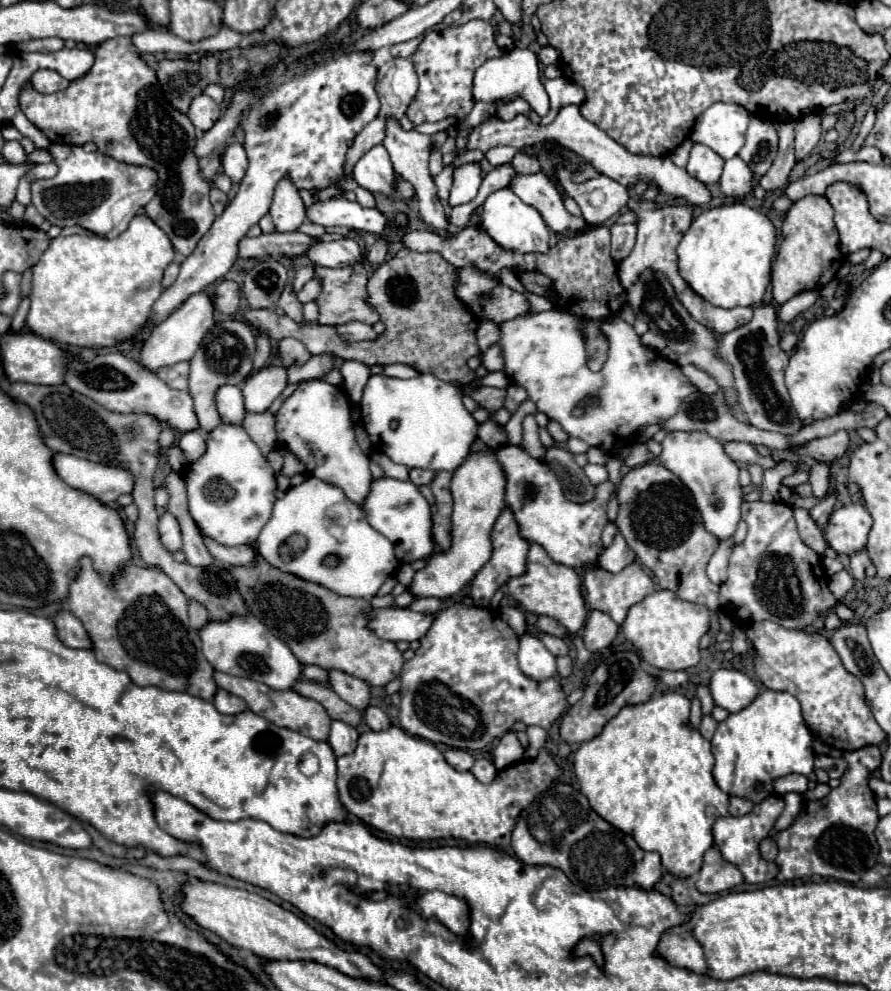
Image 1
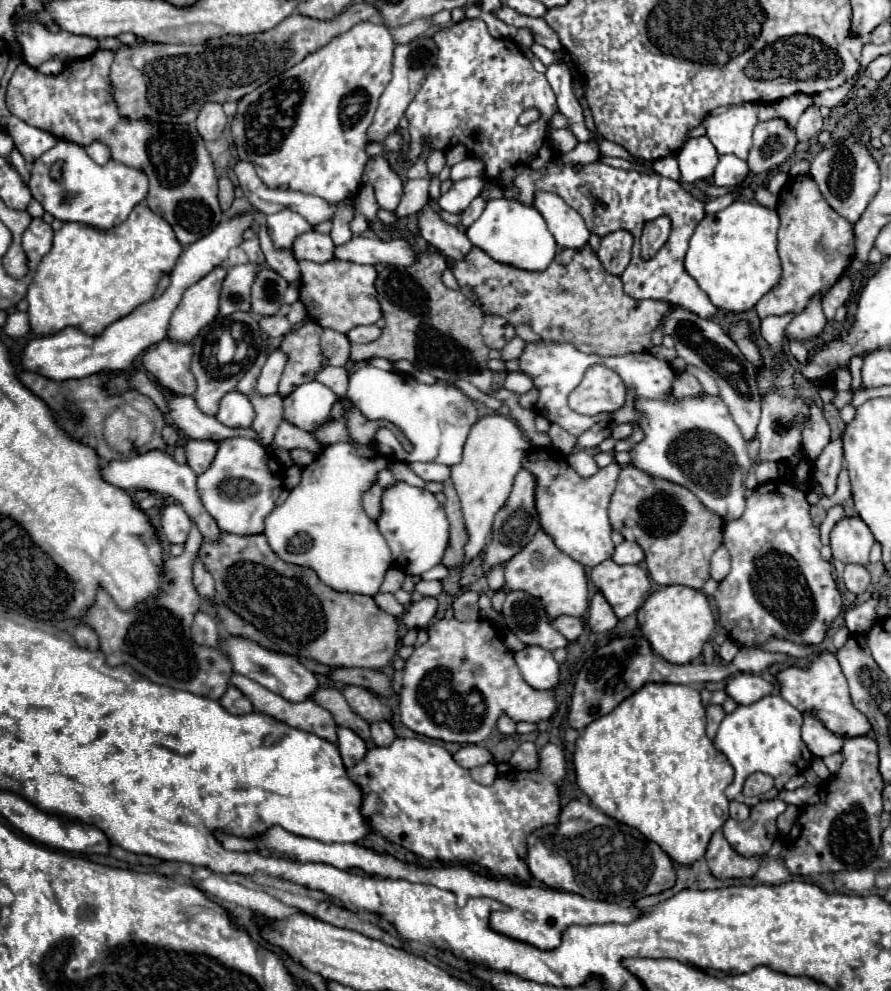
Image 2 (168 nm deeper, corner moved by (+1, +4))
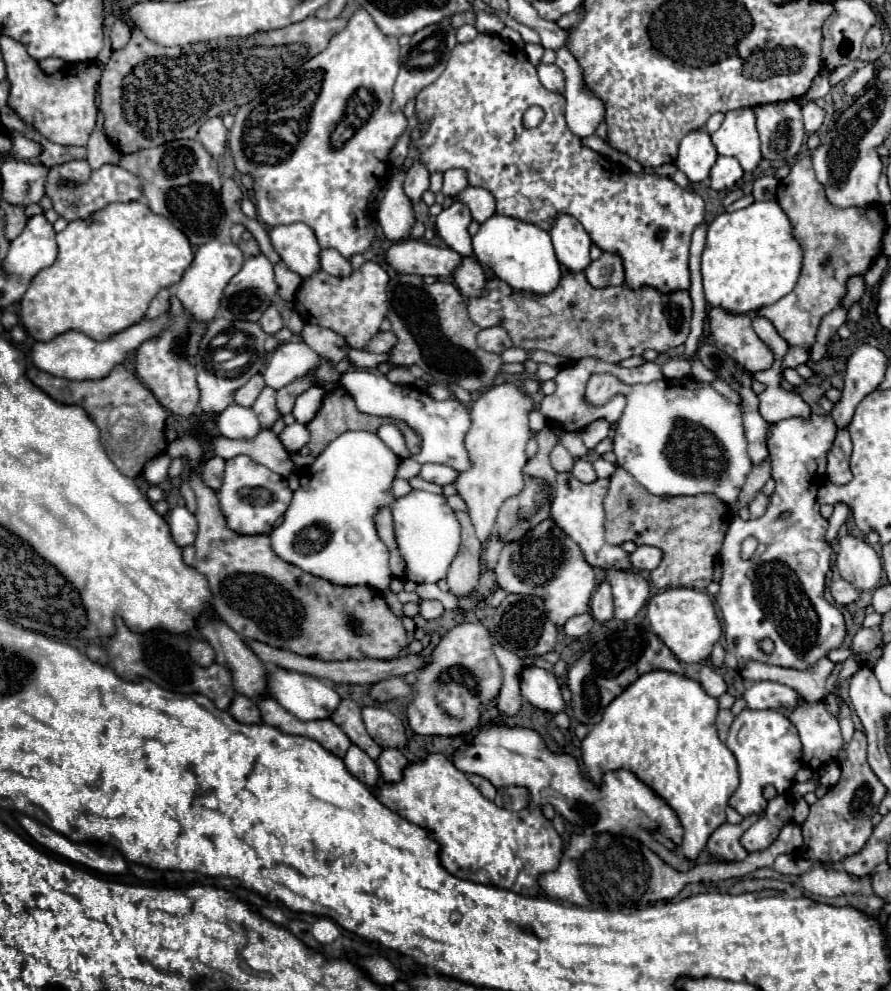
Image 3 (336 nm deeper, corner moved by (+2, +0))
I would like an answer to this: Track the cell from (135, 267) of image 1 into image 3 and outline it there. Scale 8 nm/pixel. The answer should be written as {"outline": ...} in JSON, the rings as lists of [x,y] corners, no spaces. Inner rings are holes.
{"outline":[[[135,200],[135,202],[129,202],[129,204],[111,204],[111,206],[107,206],[107,208],[99,210],[99,212],[95,212],[95,214],[89,216],[87,220],[73,220],[73,222],[69,222],[69,226],[67,226],[63,232],[57,234],[57,244],[59,244],[57,260],[53,262],[53,266],[41,270],[41,272],[33,278],[33,282],[29,284],[25,296],[21,298],[21,312],[19,312],[21,324],[25,326],[25,330],[27,330],[35,340],[51,340],[51,338],[55,338],[55,336],[59,336],[59,334],[63,334],[63,332],[69,332],[69,330],[83,332],[83,334],[87,334],[87,336],[93,338],[93,340],[107,340],[109,336],[113,336],[113,334],[117,334],[117,332],[123,332],[125,328],[129,328],[129,326],[133,326],[133,324],[137,324],[137,322],[141,322],[143,316],[145,316],[145,312],[147,312],[149,302],[153,300],[153,296],[157,296],[157,292],[159,292],[161,288],[169,288],[169,286],[173,286],[175,282],[179,282],[179,278],[183,276],[185,268],[193,262],[193,248],[191,248],[187,236],[185,236],[179,228],[175,228],[165,216],[153,214],[153,212],[149,210],[149,206],[147,206],[145,202],[141,202],[141,200]]]}

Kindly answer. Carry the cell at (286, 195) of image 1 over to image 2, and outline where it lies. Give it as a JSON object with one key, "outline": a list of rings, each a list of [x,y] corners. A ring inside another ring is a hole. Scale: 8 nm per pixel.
{"outline":[[[276,212],[268,216],[268,232],[276,248],[290,248],[292,240],[310,228],[298,212]]]}

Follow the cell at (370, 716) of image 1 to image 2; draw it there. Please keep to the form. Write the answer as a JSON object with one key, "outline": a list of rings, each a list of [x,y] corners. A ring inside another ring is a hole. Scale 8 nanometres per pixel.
{"outline":[[[386,720],[372,722],[372,724],[370,724],[370,732],[372,732],[372,740],[374,740],[376,746],[388,746],[388,744],[396,738],[392,726],[390,726]]]}

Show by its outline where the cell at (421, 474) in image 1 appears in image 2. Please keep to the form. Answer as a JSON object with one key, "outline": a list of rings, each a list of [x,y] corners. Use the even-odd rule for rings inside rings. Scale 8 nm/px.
{"outline":[[[412,462],[410,468],[426,482],[444,482],[450,478],[450,468],[444,466],[444,464],[436,464],[436,462],[428,462],[428,464],[422,464],[422,462]]]}

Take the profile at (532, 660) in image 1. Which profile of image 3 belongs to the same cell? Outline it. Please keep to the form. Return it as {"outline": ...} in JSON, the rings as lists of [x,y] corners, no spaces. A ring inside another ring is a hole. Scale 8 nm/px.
{"outline":[[[525,668],[521,672],[521,696],[537,710],[559,714],[565,708],[559,684],[549,670]]]}

